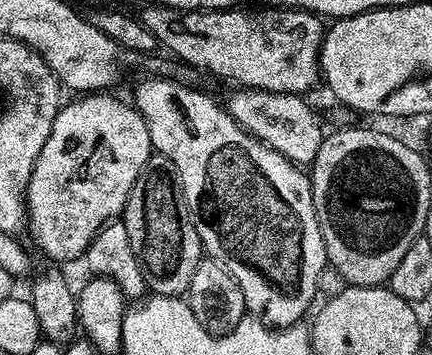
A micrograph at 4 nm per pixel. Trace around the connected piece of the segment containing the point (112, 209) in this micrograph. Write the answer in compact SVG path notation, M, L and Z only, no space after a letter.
M83 93L72 99L75 99L72 103L64 102L60 106L57 117L53 121L53 129L49 133L49 141L45 141L45 149L41 149L41 153L37 157L35 168L29 177L29 185L27 186L27 227L29 232L31 231L32 237L35 238L36 245L51 259L78 260L83 252L87 250L87 246L91 244L96 233L106 223L118 220L122 216L119 214L122 213L123 206L126 205L127 198L131 195L131 190L137 187L141 173L153 154L147 120L130 102L122 103L121 100L114 99L111 93Z

